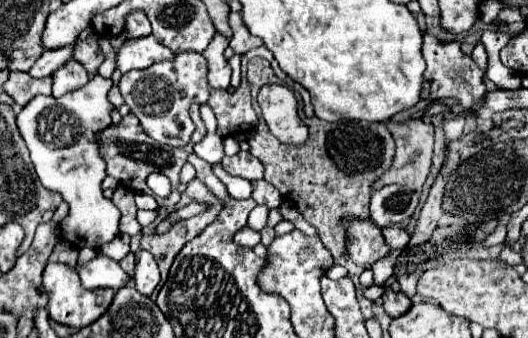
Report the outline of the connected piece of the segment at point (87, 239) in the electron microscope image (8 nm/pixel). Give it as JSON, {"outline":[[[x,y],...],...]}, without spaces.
{"outline":[[[94,76],[88,84],[84,84],[80,90],[72,90],[60,98],[54,96],[34,96],[18,114],[18,130],[28,146],[30,160],[34,164],[34,170],[42,182],[44,188],[56,190],[62,194],[62,198],[70,204],[70,214],[62,220],[62,238],[70,242],[76,248],[94,248],[102,246],[104,242],[110,242],[118,236],[118,222],[120,222],[120,210],[114,206],[112,200],[104,198],[102,194],[102,180],[106,178],[106,162],[100,154],[100,142],[98,134],[104,130],[104,126],[112,124],[110,112],[114,110],[112,102],[108,100],[108,90],[112,88],[112,80],[106,80],[102,76]]]}

